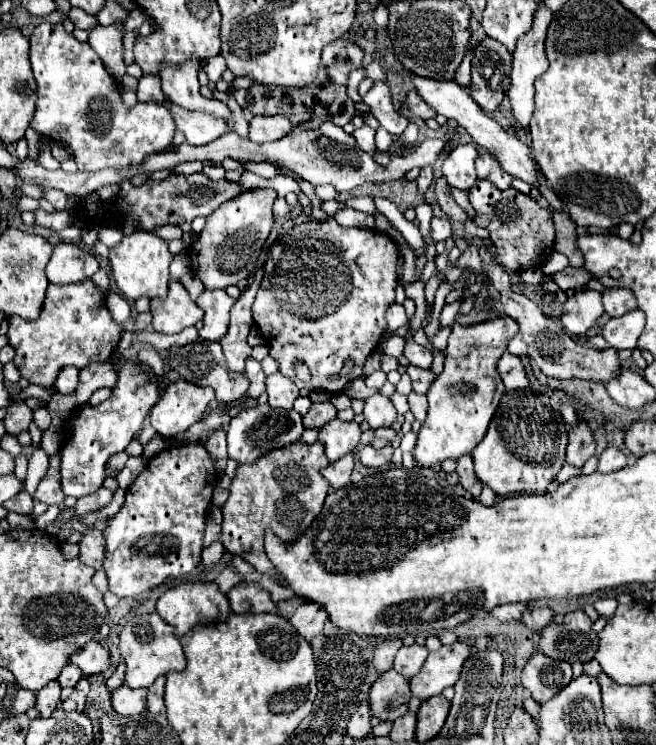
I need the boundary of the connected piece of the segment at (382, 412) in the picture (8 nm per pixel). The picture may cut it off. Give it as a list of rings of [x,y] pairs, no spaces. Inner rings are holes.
[[[373,394],[369,398],[365,398],[365,410],[363,410],[365,420],[369,422],[369,426],[375,430],[379,426],[391,426],[395,422],[397,410],[391,404],[391,400],[383,394]]]

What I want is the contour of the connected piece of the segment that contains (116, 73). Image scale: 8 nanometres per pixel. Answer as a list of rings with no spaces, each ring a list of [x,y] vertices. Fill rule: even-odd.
[[[95,26],[89,30],[89,44],[103,60],[105,68],[113,78],[121,78],[125,74],[123,64],[123,44],[121,44],[121,28],[117,26]]]

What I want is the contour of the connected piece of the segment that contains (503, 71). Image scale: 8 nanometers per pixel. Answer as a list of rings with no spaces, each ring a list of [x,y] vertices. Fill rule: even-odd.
[[[483,38],[473,58],[471,96],[487,114],[493,114],[507,96],[507,88],[511,84],[509,74],[511,54],[507,48],[493,38]]]

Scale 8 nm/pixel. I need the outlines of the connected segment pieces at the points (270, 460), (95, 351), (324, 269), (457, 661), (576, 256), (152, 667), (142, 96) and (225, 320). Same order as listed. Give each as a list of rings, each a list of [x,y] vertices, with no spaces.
[[[295,442],[291,446],[281,446],[279,450],[271,450],[271,454],[263,454],[263,458],[259,458],[259,462],[253,464],[243,464],[237,468],[235,478],[231,482],[229,488],[229,498],[223,504],[223,524],[221,524],[221,542],[225,546],[227,552],[241,556],[245,562],[249,562],[251,566],[255,566],[259,572],[267,572],[271,574],[277,582],[281,582],[281,576],[277,578],[277,570],[273,568],[273,564],[269,562],[269,558],[265,556],[263,550],[263,532],[265,526],[271,528],[281,540],[293,540],[297,538],[301,532],[307,530],[307,526],[315,520],[315,516],[321,512],[323,500],[329,494],[329,482],[319,474],[321,468],[325,468],[329,462],[325,458],[323,452],[323,444],[315,442],[315,444],[305,444],[305,442]]]
[[[77,282],[71,286],[49,284],[41,316],[33,322],[23,318],[9,318],[9,344],[15,348],[15,366],[23,378],[31,384],[53,384],[63,366],[85,368],[93,362],[105,362],[117,348],[125,330],[133,330],[133,324],[117,326],[109,316],[105,298],[99,296],[93,282]]]
[[[335,220],[299,224],[271,246],[263,282],[253,302],[253,320],[271,346],[269,354],[279,362],[279,370],[287,378],[297,382],[291,364],[303,360],[311,370],[311,380],[297,382],[301,388],[339,394],[351,382],[349,376],[341,374],[345,358],[355,360],[353,380],[361,378],[365,358],[375,352],[379,338],[385,332],[385,310],[395,300],[397,258],[399,250],[387,234],[381,234],[379,230],[347,228]]]
[[[461,640],[449,646],[441,646],[437,652],[431,652],[421,672],[409,680],[411,694],[425,700],[441,694],[449,686],[455,686],[463,664],[467,662],[467,658],[471,658],[471,654],[471,646]]]
[[[553,210],[553,224],[555,224],[555,250],[563,252],[569,258],[571,266],[583,266],[583,254],[577,248],[577,226],[571,222],[567,212]]]
[[[159,614],[133,616],[119,634],[119,650],[127,664],[125,684],[131,688],[149,688],[157,676],[165,676],[171,670],[185,668],[185,656],[183,656],[179,638],[175,636],[175,628],[163,622]]]
[[[143,74],[137,88],[139,102],[155,102],[155,104],[167,104],[167,96],[161,90],[159,76],[155,74]]]
[[[205,290],[197,304],[203,308],[203,326],[199,330],[199,338],[203,340],[219,340],[229,326],[229,310],[237,300],[231,298],[225,290]]]

